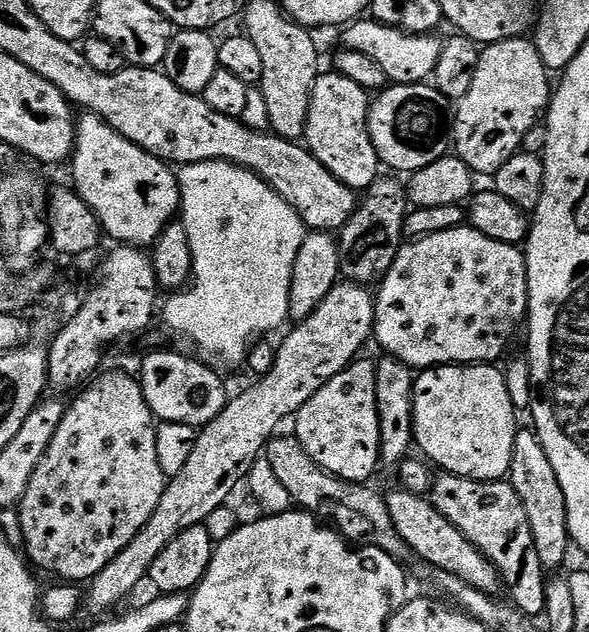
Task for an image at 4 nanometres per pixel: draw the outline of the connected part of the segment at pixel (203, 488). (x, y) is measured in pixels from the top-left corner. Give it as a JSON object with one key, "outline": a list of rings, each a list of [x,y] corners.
{"outline":[[[338,283],[332,291],[315,307],[311,316],[296,322],[293,330],[281,341],[277,358],[262,381],[245,389],[237,398],[226,404],[225,410],[210,425],[204,426],[197,434],[195,448],[192,449],[187,464],[179,475],[168,478],[159,507],[155,515],[99,571],[87,589],[83,605],[93,613],[105,613],[113,609],[137,584],[148,578],[151,563],[178,537],[184,529],[204,525],[205,520],[244,482],[252,469],[253,462],[260,458],[271,438],[278,431],[277,424],[292,418],[309,402],[316,393],[335,375],[358,360],[361,348],[373,337],[373,307],[375,297],[366,286],[352,283]]]}

